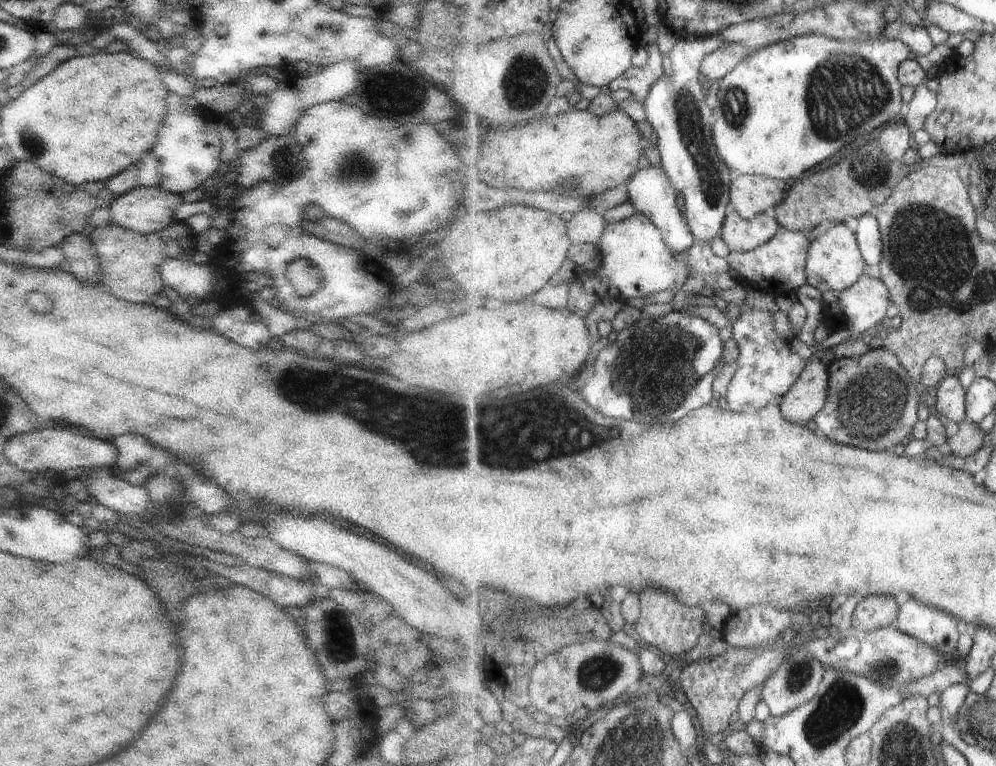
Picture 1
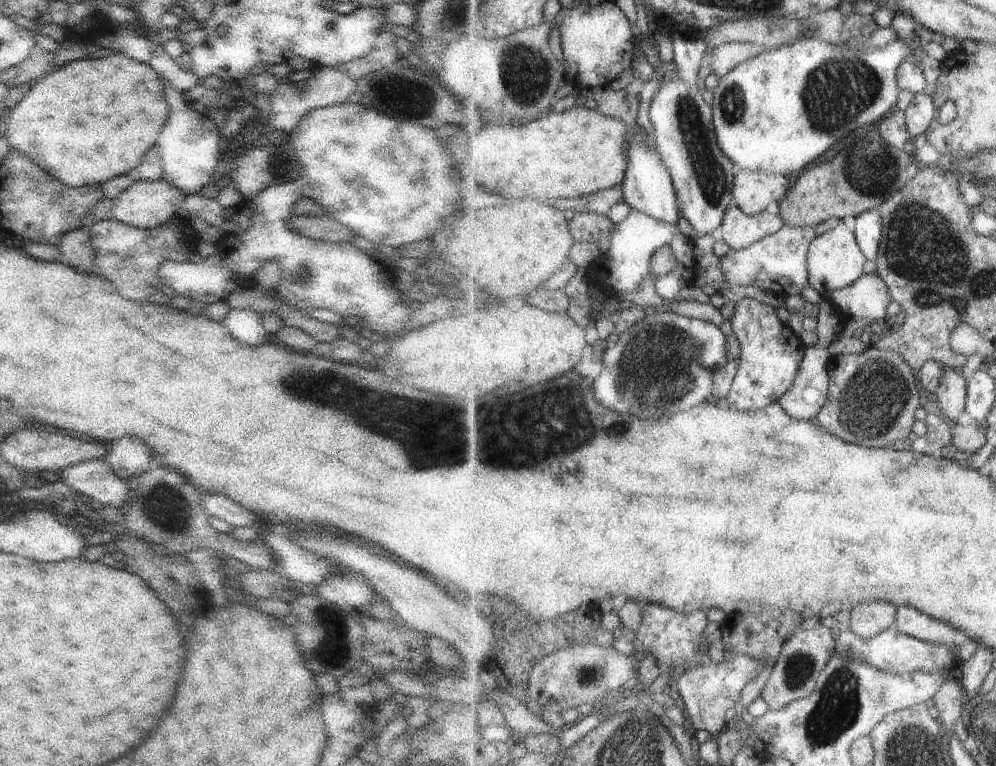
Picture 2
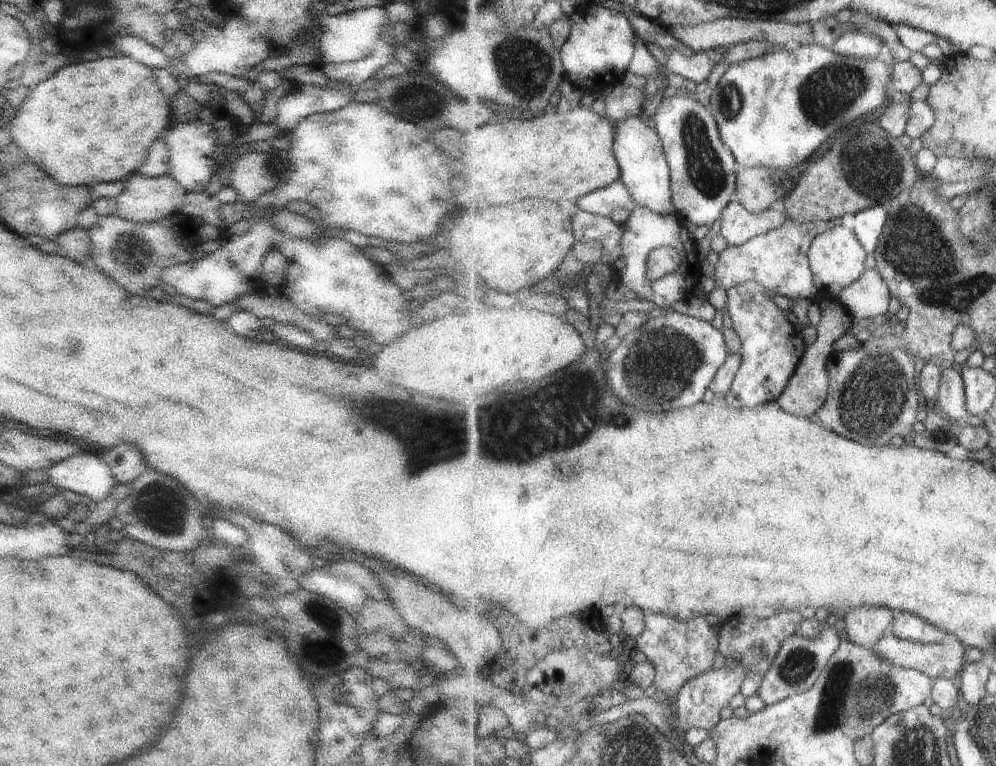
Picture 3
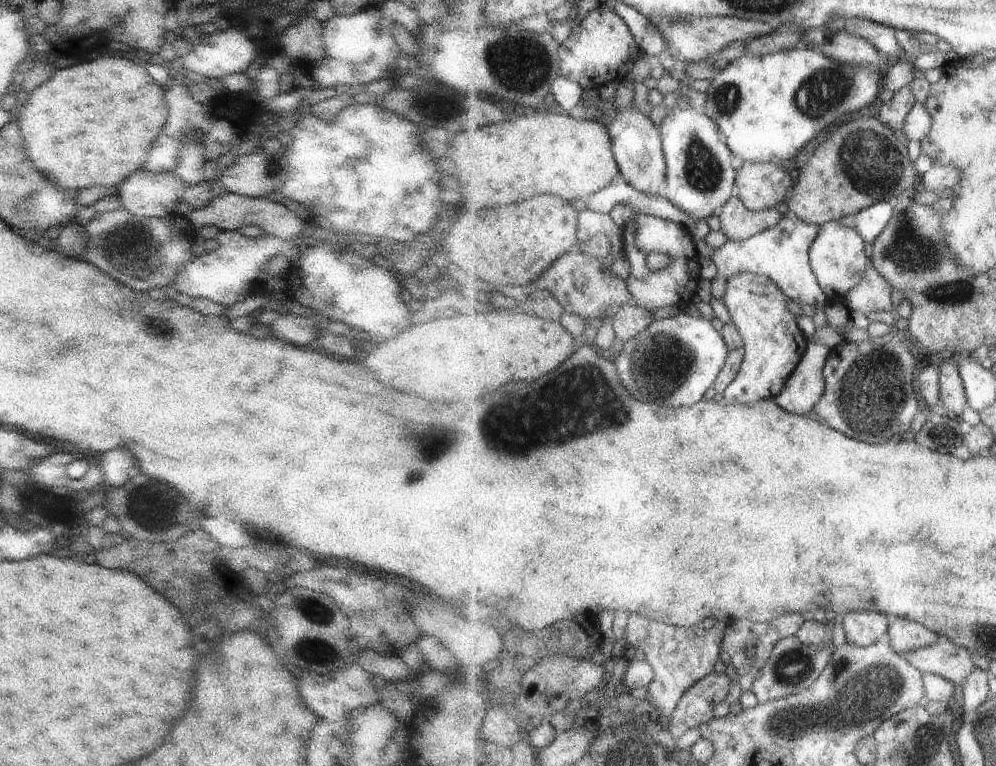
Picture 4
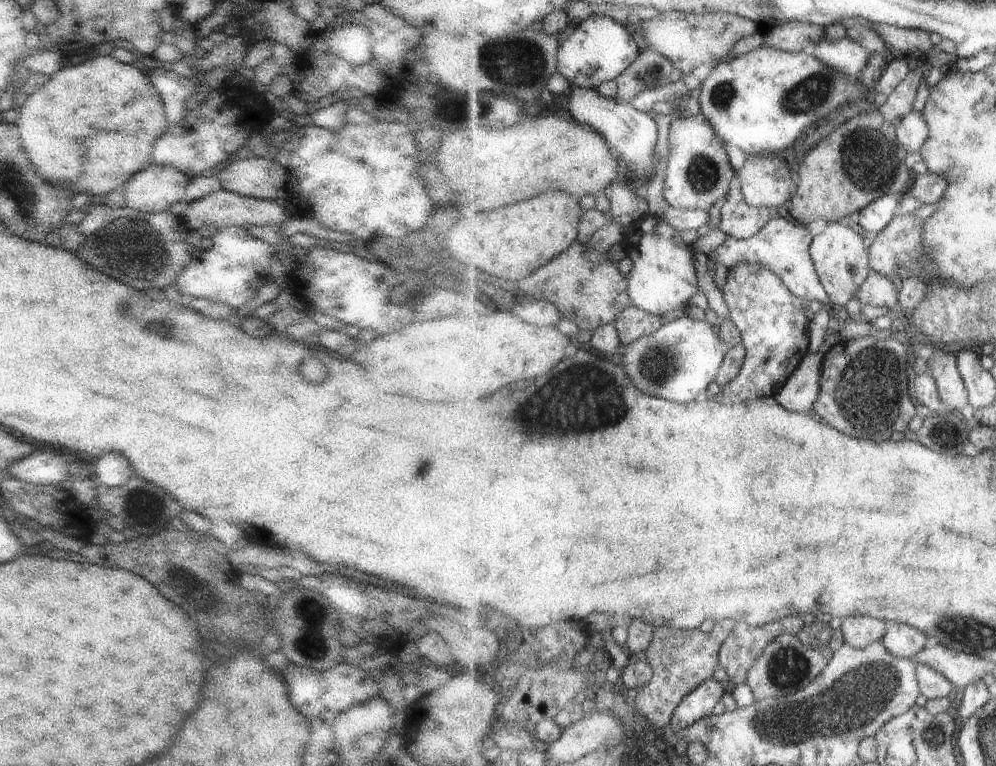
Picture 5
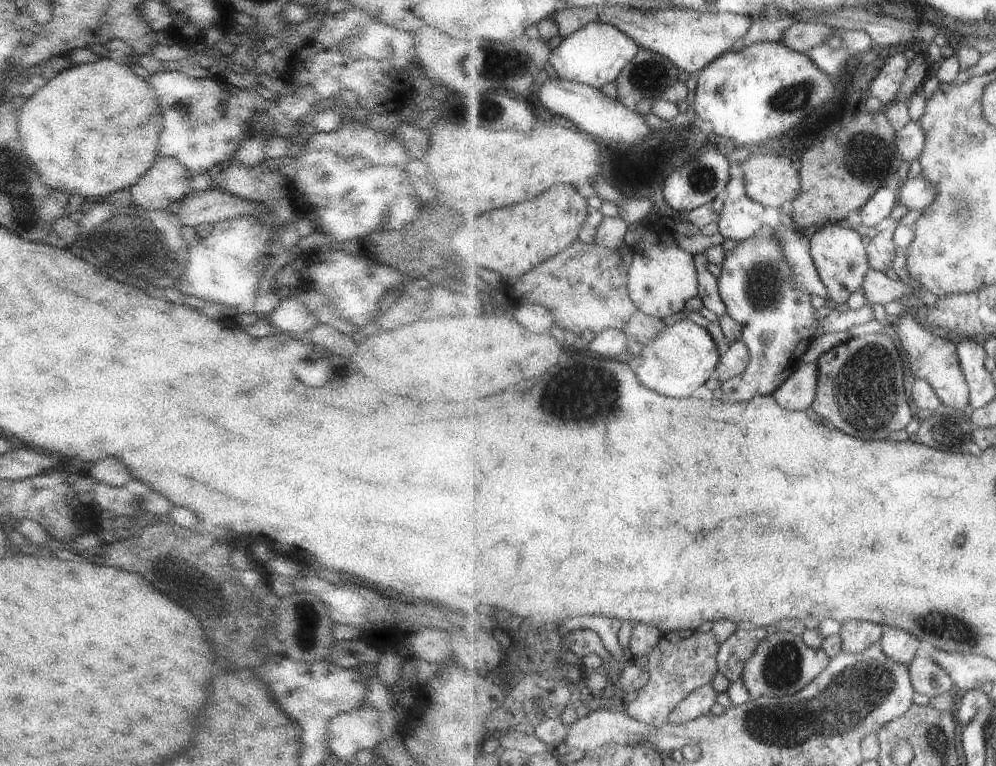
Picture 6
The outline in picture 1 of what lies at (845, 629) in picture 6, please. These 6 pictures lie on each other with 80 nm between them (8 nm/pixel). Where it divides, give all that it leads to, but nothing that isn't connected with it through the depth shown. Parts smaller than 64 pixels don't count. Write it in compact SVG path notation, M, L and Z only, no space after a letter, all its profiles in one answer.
M875 594L859 599L852 614L852 626L861 631L892 627L899 617L901 607L893 595Z

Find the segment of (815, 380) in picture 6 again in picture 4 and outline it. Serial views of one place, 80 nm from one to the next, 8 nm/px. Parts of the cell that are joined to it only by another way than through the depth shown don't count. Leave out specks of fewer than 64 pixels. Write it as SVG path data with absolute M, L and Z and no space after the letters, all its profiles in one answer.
M810 341L808 350L805 352L800 365L797 366L792 377L785 384L785 388L781 394L777 395L777 398L774 398L777 404L788 412L810 416L810 413L812 413L819 400L823 398L823 394L825 394L824 369L831 355L831 349L828 344Z

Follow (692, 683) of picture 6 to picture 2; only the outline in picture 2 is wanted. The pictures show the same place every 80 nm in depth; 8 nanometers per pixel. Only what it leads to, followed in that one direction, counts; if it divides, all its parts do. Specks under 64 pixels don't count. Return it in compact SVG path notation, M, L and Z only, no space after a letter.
M645 602L643 606L643 621L636 633L636 642L643 647L642 653L651 654L657 658L661 673L671 672L670 677L684 674L689 668L708 663L709 642L705 638L705 630L709 626L709 618L705 610L695 610L683 613L675 608L661 606L659 602Z

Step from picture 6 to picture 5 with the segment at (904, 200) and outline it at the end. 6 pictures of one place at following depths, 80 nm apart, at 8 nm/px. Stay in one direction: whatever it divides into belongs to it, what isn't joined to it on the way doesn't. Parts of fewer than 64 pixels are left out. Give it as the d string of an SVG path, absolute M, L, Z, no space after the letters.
M925 172L913 177L913 184L904 196L922 201L925 205L941 201L949 188L947 172Z

